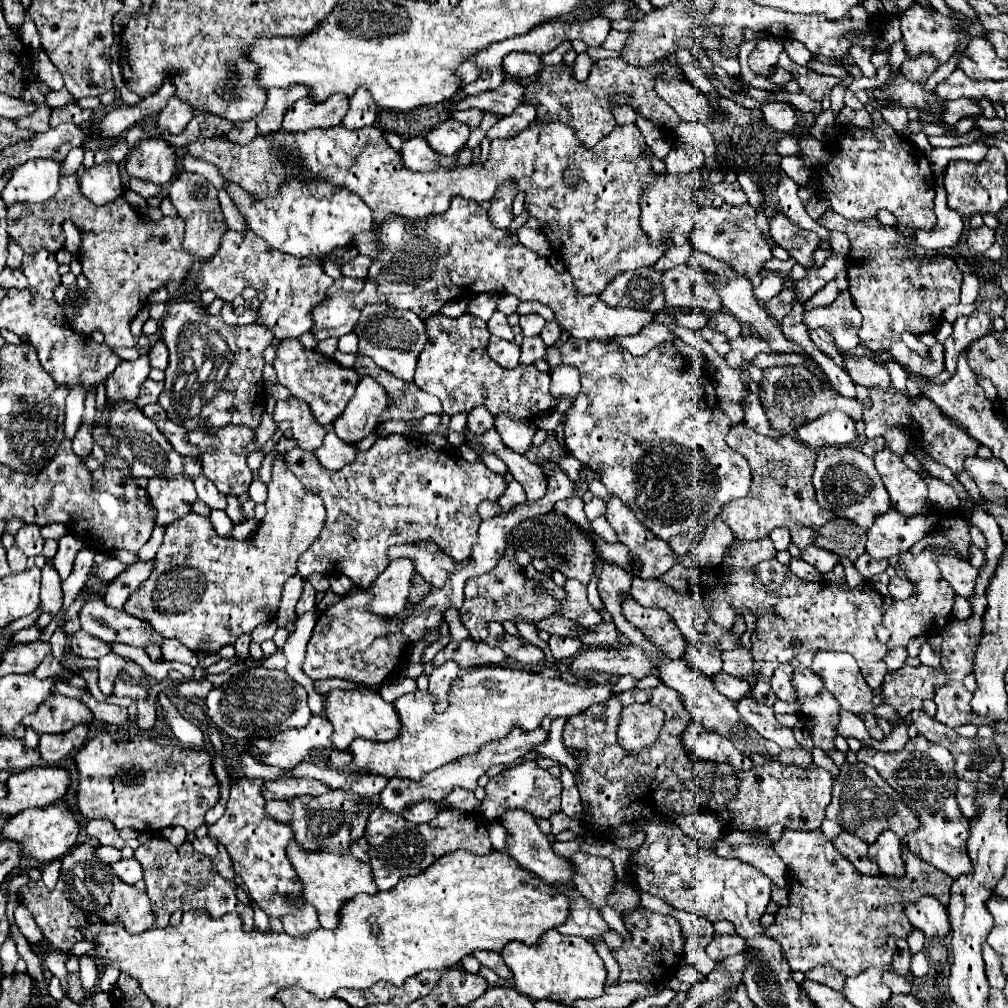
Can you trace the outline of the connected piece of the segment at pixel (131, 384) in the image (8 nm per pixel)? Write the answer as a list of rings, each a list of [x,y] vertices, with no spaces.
[[[147,354],[139,356],[137,360],[124,360],[117,366],[107,378],[106,404],[109,405],[109,414],[113,412],[111,404],[117,404],[117,401],[126,401],[123,404],[131,404],[131,408],[135,408],[135,400],[139,396],[143,380],[147,380],[149,376],[149,370],[151,366]]]

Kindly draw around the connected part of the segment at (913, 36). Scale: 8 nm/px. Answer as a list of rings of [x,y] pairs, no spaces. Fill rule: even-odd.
[[[913,4],[901,14],[906,54],[913,57],[921,52],[933,52],[939,64],[943,64],[959,44],[959,36],[954,31],[955,23],[967,27],[966,22],[958,19],[954,11],[951,19],[941,16],[939,12],[927,12],[923,6]],[[917,20],[921,20],[921,24],[917,24]]]

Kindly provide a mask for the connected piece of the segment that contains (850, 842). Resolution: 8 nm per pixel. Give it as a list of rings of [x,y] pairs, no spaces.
[[[843,830],[841,834],[837,834],[837,836],[833,838],[833,846],[835,846],[835,850],[839,850],[859,872],[877,876],[875,864],[871,864],[871,860],[867,860],[867,848],[869,848],[869,846],[867,846],[863,840],[859,840],[855,834]]]

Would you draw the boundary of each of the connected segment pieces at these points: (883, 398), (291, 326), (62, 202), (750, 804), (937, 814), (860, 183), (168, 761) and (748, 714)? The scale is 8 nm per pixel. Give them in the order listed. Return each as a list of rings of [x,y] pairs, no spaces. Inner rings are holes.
[[[889,386],[889,390],[881,390],[881,388],[869,388],[869,398],[871,398],[871,408],[865,410],[863,414],[863,422],[865,422],[865,436],[869,440],[881,436],[886,428],[907,428],[907,430],[917,430],[917,442],[919,448],[923,452],[927,452],[929,446],[929,456],[933,460],[937,460],[939,464],[947,466],[953,474],[963,472],[963,460],[967,456],[975,456],[979,444],[975,444],[975,440],[971,440],[971,436],[967,436],[957,424],[953,424],[949,418],[945,418],[939,408],[935,408],[935,404],[931,404],[931,400],[927,400],[925,396],[909,396],[903,392],[897,392],[895,386]]]
[[[229,232],[223,236],[217,254],[207,260],[199,262],[191,270],[191,278],[195,286],[191,292],[185,292],[185,298],[191,294],[201,294],[205,288],[213,290],[217,298],[231,302],[235,296],[241,296],[243,288],[255,288],[265,294],[265,302],[261,306],[261,318],[255,320],[257,324],[267,326],[277,340],[297,338],[311,328],[311,308],[323,302],[327,288],[333,286],[333,280],[325,276],[321,258],[307,258],[299,260],[291,254],[283,254],[273,250],[267,242],[257,238],[253,232],[247,232],[245,238],[239,232]],[[271,316],[271,318],[263,318]]]
[[[77,174],[61,178],[57,196],[43,206],[17,202],[7,208],[7,232],[25,254],[39,250],[61,250],[65,246],[63,222],[71,220],[77,226],[81,234],[79,262],[83,266],[83,274],[89,278],[90,286],[84,289],[87,302],[83,306],[75,306],[65,296],[63,307],[75,310],[75,315],[67,321],[75,332],[83,334],[91,334],[91,330],[99,328],[105,334],[107,346],[113,350],[135,346],[135,336],[131,334],[131,320],[135,314],[145,306],[155,288],[167,286],[169,282],[181,282],[193,262],[193,254],[183,248],[183,218],[165,218],[155,224],[135,214],[137,212],[125,196],[117,198],[113,204],[95,206],[83,196]]]
[[[767,760],[763,764],[753,764],[751,770],[739,772],[737,776],[741,780],[739,794],[729,804],[737,824],[749,828],[767,828],[779,822],[785,828],[797,830],[815,830],[821,826],[825,806],[831,802],[833,792],[833,778],[827,770],[817,766],[797,768],[779,760]]]
[[[919,736],[915,740],[909,740],[907,746],[899,752],[877,752],[867,746],[863,746],[857,752],[859,762],[873,766],[881,778],[887,780],[903,798],[903,802],[921,816],[921,826],[917,832],[907,834],[903,840],[911,848],[915,856],[919,856],[923,862],[933,864],[943,874],[951,876],[953,880],[961,874],[969,874],[973,870],[973,864],[969,860],[965,840],[969,836],[967,818],[961,814],[957,800],[955,800],[955,788],[957,788],[957,776],[955,776],[955,760],[951,752],[925,736]]]
[[[871,112],[873,124],[869,128],[847,126],[845,132],[833,142],[829,164],[813,170],[815,196],[829,202],[831,210],[845,216],[847,220],[865,220],[875,216],[879,210],[889,210],[897,218],[895,230],[901,236],[915,236],[917,230],[933,230],[937,224],[937,216],[933,212],[933,196],[935,196],[935,178],[929,160],[921,150],[905,136],[899,136],[881,116],[881,112]]]
[[[107,732],[91,738],[73,754],[79,772],[79,790],[75,806],[81,818],[107,818],[115,828],[133,828],[137,832],[155,832],[169,826],[183,826],[195,832],[205,824],[205,812],[219,800],[219,784],[213,774],[211,754],[205,750],[187,750],[181,746],[161,746],[151,738],[137,736],[129,742],[117,742]]]
[[[747,694],[739,704],[737,704],[737,712],[743,716],[743,720],[755,728],[763,738],[773,740],[779,746],[799,746],[799,742],[793,736],[791,728],[783,728],[777,724],[775,716],[773,716],[773,708],[769,706],[761,706],[755,704],[755,700],[751,700],[751,694]]]

